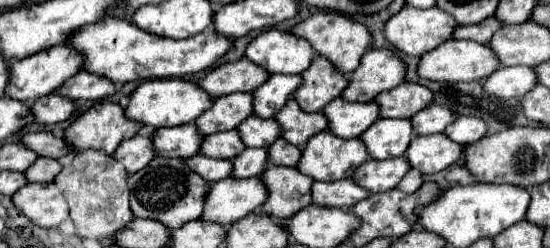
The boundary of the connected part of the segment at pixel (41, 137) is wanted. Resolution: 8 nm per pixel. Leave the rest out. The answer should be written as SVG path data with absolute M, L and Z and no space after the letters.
M39 131L39 133L27 133L19 139L27 149L33 149L39 157L51 157L57 159L65 153L69 153L71 149L67 147L67 143L63 141L63 137L55 137L53 133L47 131Z

